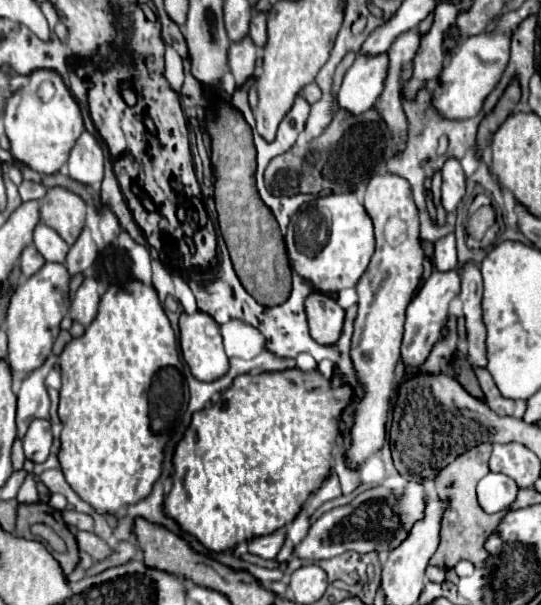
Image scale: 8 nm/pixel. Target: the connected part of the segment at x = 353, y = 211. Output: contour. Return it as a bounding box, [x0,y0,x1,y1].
[285,192,373,292]

